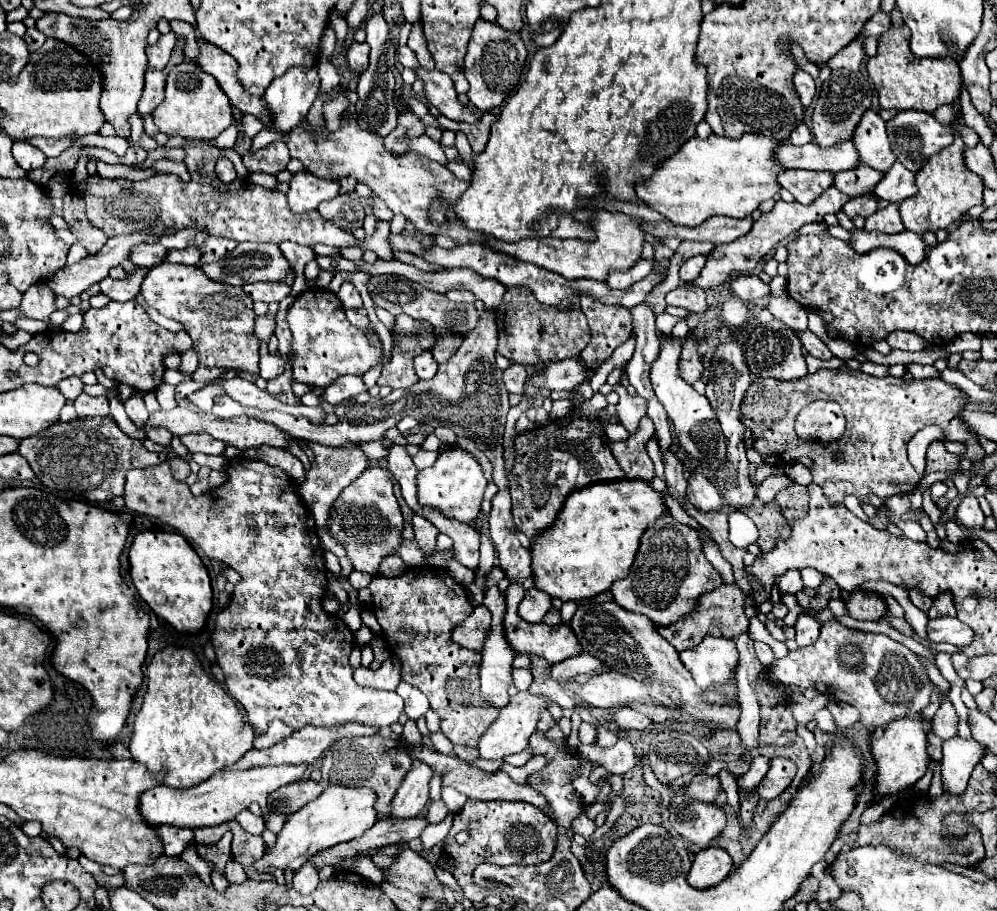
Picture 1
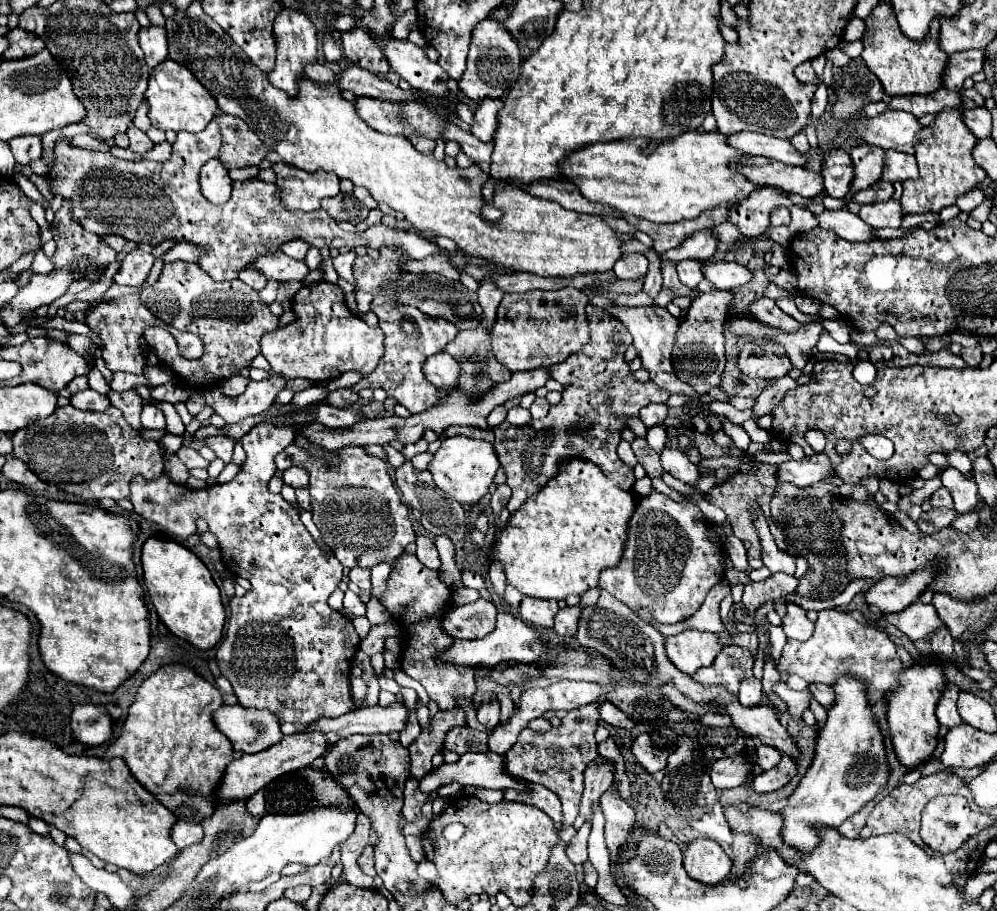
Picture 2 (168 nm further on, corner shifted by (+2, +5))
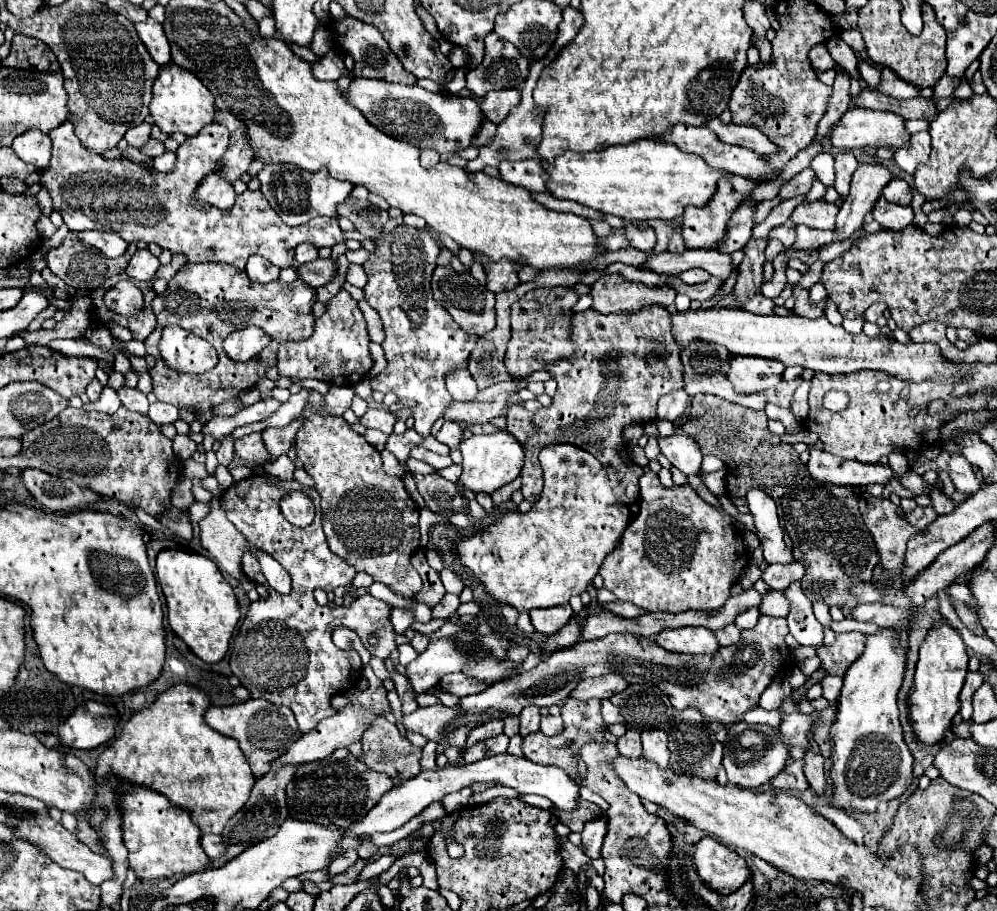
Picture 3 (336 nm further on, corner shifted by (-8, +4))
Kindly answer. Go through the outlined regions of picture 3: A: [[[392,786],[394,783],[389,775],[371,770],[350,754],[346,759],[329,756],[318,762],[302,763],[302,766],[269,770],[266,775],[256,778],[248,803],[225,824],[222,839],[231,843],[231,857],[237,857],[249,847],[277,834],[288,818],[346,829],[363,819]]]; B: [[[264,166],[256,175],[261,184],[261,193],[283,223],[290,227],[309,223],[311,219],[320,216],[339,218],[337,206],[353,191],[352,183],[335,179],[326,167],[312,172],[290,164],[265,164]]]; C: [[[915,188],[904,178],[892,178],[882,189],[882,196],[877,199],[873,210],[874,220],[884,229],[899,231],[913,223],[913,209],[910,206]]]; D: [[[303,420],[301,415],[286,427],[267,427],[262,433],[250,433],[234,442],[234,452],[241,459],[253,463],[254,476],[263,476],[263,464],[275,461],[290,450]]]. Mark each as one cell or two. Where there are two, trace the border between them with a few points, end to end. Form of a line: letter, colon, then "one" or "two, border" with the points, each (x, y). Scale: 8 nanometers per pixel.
A: two, border (298, 766), (292, 779), (285, 787), (285, 799), (290, 817)
B: one
C: two, border (881, 196), (891, 203), (909, 206)
D: two, border (262, 433), (261, 437), (264, 447), (271, 460)

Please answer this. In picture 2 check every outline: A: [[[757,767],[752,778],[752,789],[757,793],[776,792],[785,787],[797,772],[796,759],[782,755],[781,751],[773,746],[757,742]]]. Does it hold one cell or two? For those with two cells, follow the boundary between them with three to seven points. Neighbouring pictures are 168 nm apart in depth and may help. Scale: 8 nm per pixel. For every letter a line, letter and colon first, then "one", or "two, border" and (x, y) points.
A: two, border (782, 755), (777, 765), (768, 770), (757, 772)

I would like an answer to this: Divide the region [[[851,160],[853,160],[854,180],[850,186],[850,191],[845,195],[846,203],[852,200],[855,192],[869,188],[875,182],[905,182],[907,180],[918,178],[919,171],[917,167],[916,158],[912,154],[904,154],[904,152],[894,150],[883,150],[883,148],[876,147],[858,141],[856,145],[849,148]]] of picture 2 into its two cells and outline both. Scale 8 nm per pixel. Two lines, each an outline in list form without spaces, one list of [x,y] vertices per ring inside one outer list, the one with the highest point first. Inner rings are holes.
[[[858,141],[849,148],[853,160],[854,180],[850,191],[845,195],[846,203],[852,200],[855,192],[869,188],[880,181],[886,164],[886,150]]]
[[[894,150],[886,151],[886,164],[880,181],[905,182],[918,178],[918,175],[919,171],[914,155]]]

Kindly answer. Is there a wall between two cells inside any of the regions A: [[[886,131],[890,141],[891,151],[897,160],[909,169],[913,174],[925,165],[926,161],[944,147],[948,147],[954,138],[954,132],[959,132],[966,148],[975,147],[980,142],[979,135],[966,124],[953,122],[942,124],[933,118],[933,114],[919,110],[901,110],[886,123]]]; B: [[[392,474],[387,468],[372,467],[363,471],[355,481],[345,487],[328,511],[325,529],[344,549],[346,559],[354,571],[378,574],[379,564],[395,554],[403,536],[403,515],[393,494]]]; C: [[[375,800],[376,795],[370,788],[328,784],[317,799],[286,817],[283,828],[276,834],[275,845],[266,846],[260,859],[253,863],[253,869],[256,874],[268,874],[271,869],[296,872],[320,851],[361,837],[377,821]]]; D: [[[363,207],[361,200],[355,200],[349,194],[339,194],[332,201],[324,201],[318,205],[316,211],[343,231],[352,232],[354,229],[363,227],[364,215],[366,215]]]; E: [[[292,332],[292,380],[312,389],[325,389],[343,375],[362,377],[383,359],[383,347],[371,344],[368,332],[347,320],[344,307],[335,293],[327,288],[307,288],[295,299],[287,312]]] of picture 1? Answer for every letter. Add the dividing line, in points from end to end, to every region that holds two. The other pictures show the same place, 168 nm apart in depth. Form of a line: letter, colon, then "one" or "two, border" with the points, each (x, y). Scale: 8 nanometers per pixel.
A: one
B: one
C: one
D: one
E: one

